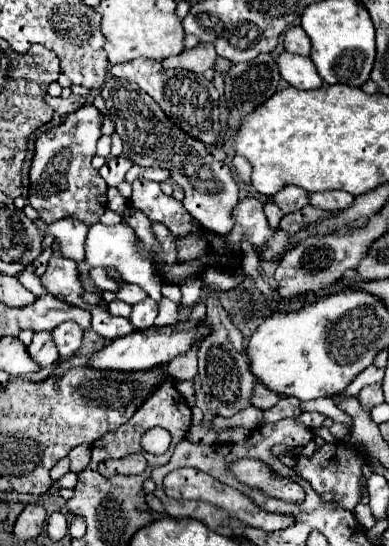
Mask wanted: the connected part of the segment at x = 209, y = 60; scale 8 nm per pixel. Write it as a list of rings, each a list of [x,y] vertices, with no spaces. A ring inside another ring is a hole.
[[[198,44],[192,50],[184,50],[176,56],[164,58],[162,66],[164,68],[184,68],[184,70],[202,74],[204,70],[214,66],[214,60],[216,60],[216,50],[210,44]]]

